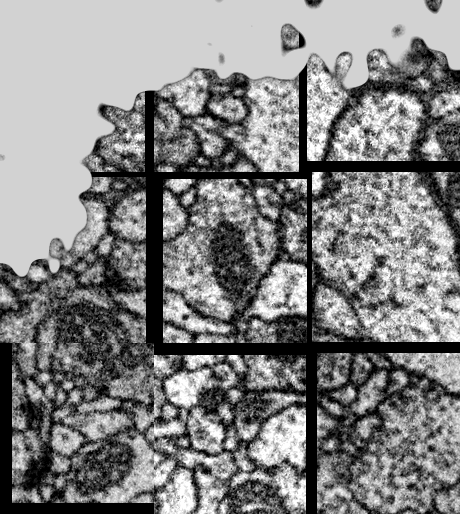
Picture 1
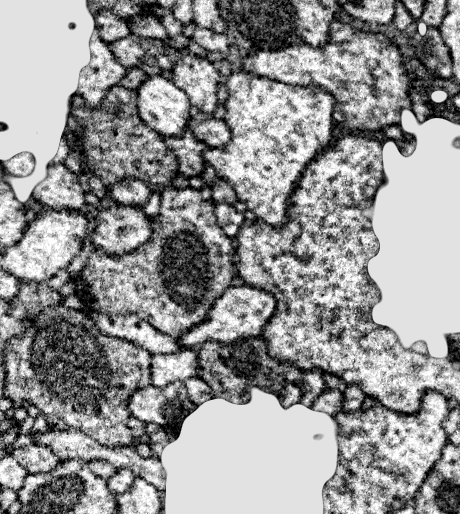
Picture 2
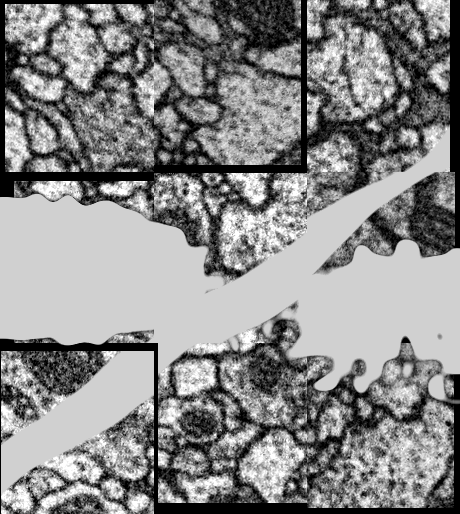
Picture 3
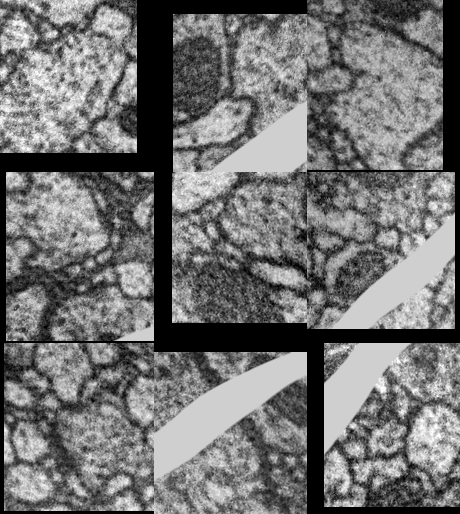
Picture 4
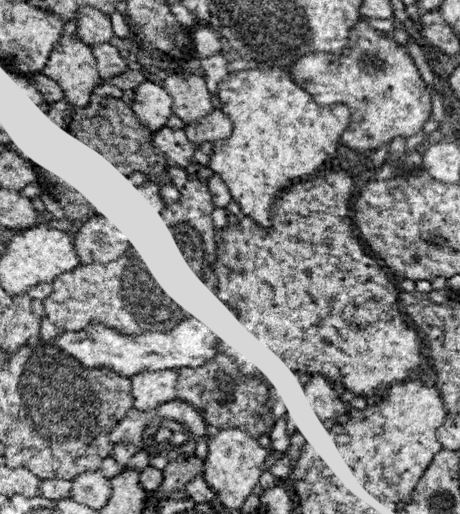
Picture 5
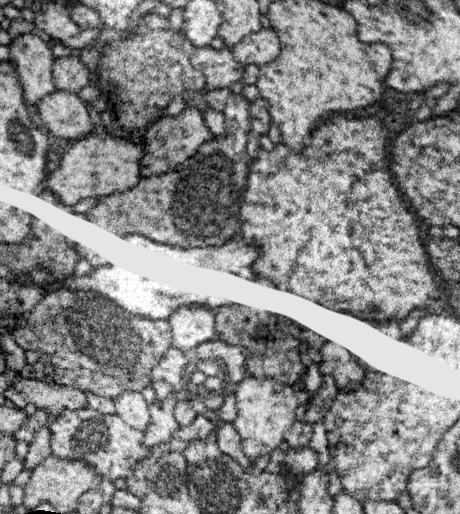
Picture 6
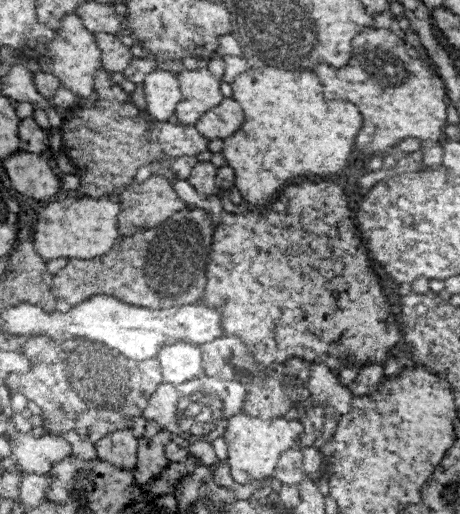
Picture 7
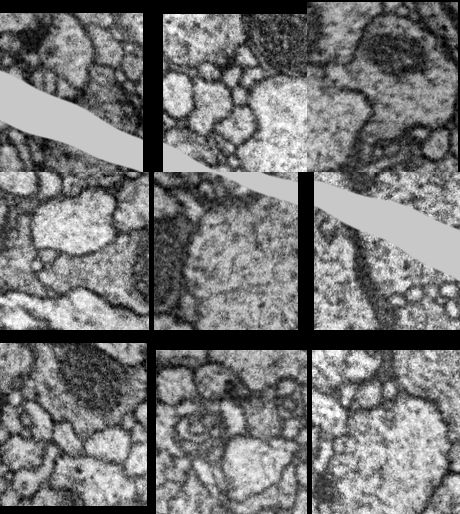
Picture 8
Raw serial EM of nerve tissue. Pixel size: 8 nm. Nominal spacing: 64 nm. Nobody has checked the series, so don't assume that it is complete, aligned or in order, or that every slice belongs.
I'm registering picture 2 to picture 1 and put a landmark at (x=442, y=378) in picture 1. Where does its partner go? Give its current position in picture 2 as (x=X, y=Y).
(x=395, y=402)

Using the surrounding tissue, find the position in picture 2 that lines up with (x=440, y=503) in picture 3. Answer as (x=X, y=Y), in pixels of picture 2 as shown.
(x=432, y=489)

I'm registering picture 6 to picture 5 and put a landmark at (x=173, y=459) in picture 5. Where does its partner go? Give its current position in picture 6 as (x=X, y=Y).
(x=202, y=404)

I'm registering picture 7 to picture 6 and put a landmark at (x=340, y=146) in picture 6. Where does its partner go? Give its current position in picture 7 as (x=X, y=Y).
(x=308, y=207)

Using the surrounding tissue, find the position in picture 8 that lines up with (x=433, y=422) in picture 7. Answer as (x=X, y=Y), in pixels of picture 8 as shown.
(x=425, y=455)

